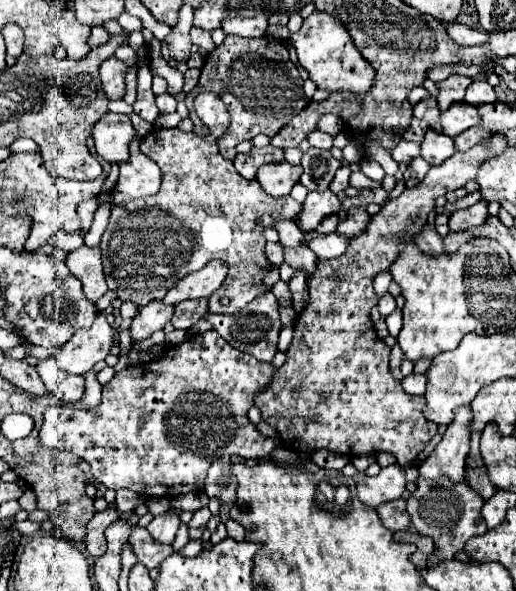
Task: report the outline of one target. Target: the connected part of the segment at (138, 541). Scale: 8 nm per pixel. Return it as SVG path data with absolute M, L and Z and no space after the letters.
M134 528L130 534L130 544L134 546L138 562L144 564L148 570L158 568L162 564L162 560L174 552L172 546L154 542L154 538L150 538L146 528Z

